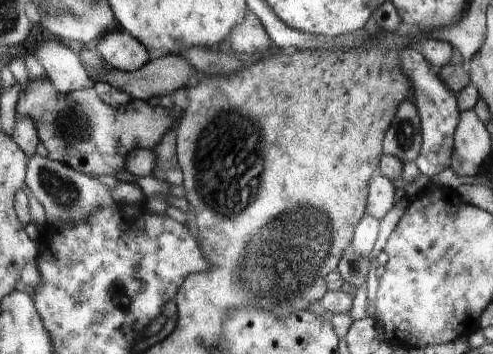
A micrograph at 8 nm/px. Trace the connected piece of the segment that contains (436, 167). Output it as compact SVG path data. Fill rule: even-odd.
M409 46L403 53L402 71L414 85L413 102L417 106L422 124L422 149L417 155L417 167L429 179L450 167L454 153L454 134L461 119L457 96L442 82L438 75L431 71L417 46Z

